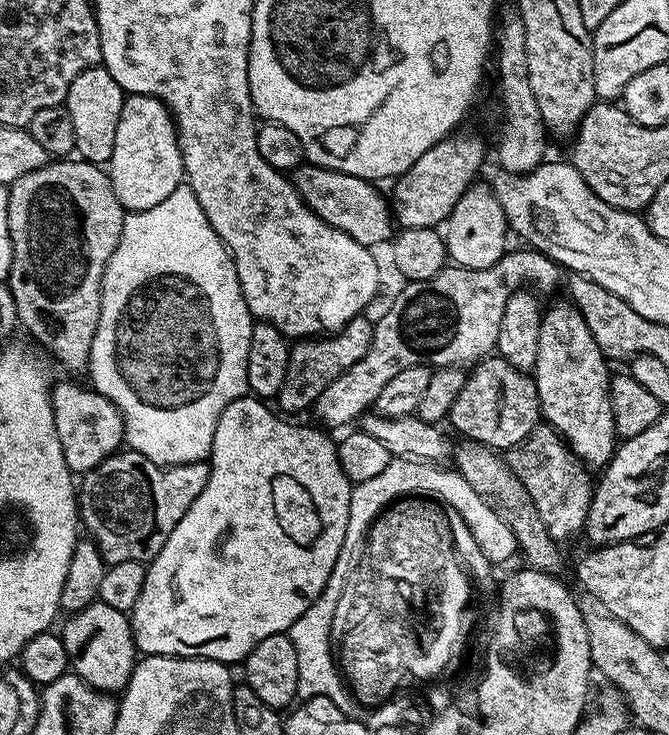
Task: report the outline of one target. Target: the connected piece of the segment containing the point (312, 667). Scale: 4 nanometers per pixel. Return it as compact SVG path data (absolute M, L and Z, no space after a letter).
M411 458L389 459L386 470L381 470L374 478L366 478L366 482L355 485L350 494L350 522L346 522L346 538L342 538L342 550L338 562L334 562L332 578L326 582L322 594L294 622L287 630L287 636L294 642L294 654L298 654L298 686L297 693L301 697L325 696L334 702L343 712L351 713L354 701L338 671L338 665L334 659L332 646L332 623L334 622L334 610L338 610L338 598L342 598L344 587L352 573L356 571L357 564L364 554L364 546L368 530L376 517L388 507L401 498L431 498L454 511L468 524L470 534L474 534L474 542L478 542L480 556L483 559L493 560L500 564L513 555L517 555L516 539L514 530L486 506L486 502L462 478L462 474L451 467L441 466L436 462L427 460L413 460Z

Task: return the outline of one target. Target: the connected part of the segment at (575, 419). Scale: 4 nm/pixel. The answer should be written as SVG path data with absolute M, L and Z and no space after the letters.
M571 299L556 300L543 309L538 330L538 358L534 369L534 379L538 398L540 399L540 415L552 429L564 439L568 449L579 458L580 463L592 470L603 469L612 458L618 447L618 437L614 426L614 414L610 410L609 361L602 354L598 342L594 342L594 334L590 334L590 326L576 309Z

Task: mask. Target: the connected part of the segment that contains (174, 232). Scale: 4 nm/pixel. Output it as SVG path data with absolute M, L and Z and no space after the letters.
M187 182L180 183L168 198L141 212L128 212L124 218L122 234L114 254L110 254L110 262L102 278L100 291L100 317L98 330L94 334L94 342L90 346L90 358L87 371L92 372L91 387L100 392L114 406L124 419L124 439L131 451L150 458L150 462L167 466L170 464L199 464L207 461L212 454L214 430L218 426L218 418L230 402L242 398L248 392L246 378L246 362L250 350L250 334L254 317L246 306L246 298L242 294L242 286L238 282L236 267L228 247L218 238L218 234L208 225L206 214Z

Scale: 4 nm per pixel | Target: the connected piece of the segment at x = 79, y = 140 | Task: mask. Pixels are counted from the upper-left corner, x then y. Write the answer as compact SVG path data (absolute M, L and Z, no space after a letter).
M102 66L87 68L82 74L78 74L78 78L74 78L68 91L66 107L74 126L74 152L79 159L101 166L109 163L125 97L126 94L118 86L118 82L114 82L114 78L110 78L110 74Z

